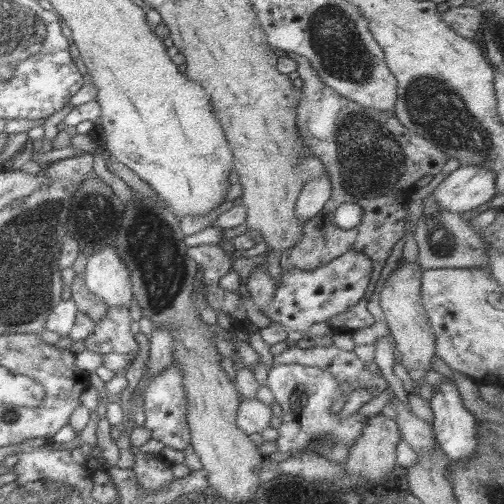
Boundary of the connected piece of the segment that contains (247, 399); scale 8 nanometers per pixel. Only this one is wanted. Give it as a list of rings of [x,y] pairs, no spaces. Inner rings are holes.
[[[246,393],[241,399],[236,424],[248,435],[261,433],[270,427],[270,420],[277,413],[275,408],[266,406],[257,398],[254,399],[252,394]]]

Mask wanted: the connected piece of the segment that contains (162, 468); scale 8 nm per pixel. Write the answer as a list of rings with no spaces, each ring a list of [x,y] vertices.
[[[161,453],[135,454],[135,463],[131,468],[135,472],[140,488],[144,491],[160,491],[176,479],[172,474],[172,464]]]

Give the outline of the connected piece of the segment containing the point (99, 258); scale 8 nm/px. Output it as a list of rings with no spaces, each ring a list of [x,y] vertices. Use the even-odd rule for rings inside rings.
[[[116,244],[104,246],[87,261],[84,276],[88,290],[102,298],[109,307],[129,308],[134,298],[130,270],[122,257],[116,254]]]

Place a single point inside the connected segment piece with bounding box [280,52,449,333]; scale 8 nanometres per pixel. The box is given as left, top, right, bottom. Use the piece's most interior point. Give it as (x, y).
(372, 159)

